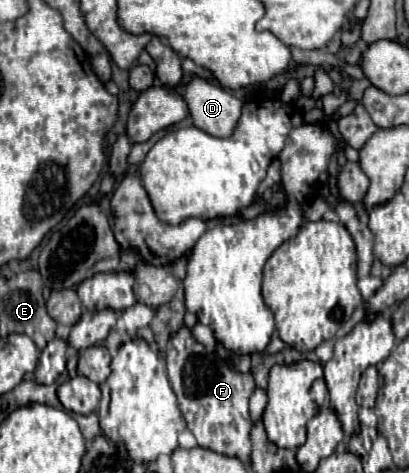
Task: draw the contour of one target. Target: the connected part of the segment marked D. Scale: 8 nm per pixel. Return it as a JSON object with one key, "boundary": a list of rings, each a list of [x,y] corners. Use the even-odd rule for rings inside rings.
{"boundary":[[[193,78],[183,94],[193,124],[211,136],[229,136],[241,116],[241,100],[215,82]]]}

